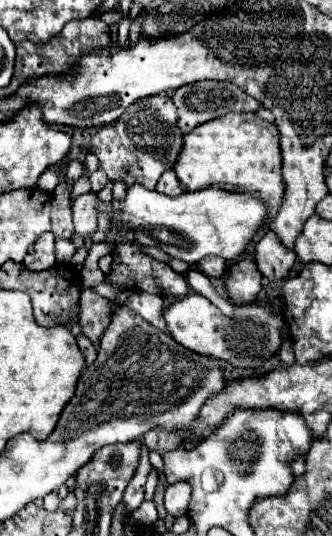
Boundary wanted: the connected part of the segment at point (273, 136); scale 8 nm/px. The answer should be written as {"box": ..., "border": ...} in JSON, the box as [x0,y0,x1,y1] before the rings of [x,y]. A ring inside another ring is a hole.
{"box":[174,113,284,225],"border":[[[228,113],[206,121],[184,137],[184,149],[174,165],[174,171],[188,191],[224,187],[228,191],[258,193],[272,209],[266,219],[268,225],[268,221],[278,213],[284,197],[280,131],[274,123],[264,121],[256,113]]]}

